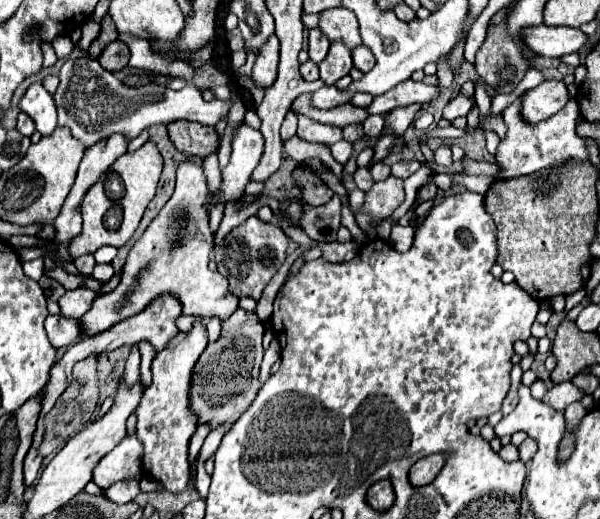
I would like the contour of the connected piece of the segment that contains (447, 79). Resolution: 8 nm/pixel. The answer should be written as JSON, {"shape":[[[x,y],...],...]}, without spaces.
{"shape":[[[443,56],[438,60],[438,62],[436,62],[438,70],[436,74],[439,78],[440,84],[446,88],[451,86],[454,80],[454,75],[452,71],[447,67],[445,57],[446,56]]]}

